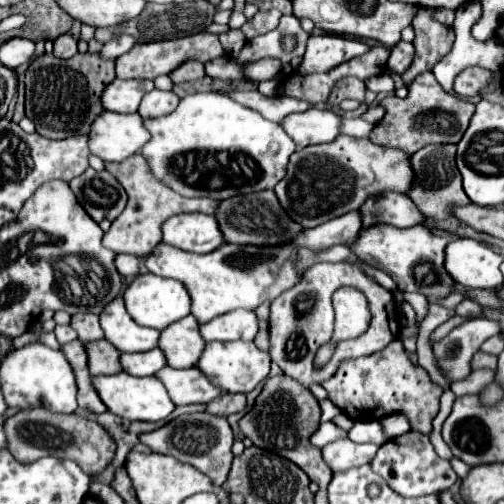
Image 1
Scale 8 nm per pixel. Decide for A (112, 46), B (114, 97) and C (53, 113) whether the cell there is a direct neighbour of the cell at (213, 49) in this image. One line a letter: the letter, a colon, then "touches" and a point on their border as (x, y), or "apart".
A: touches (126, 51)
B: touches (134, 78)
C: touches (115, 68)

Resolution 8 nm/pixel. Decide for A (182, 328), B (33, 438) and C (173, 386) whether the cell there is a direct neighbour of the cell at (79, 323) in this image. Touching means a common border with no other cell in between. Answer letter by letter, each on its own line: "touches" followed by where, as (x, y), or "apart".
A: apart
B: apart
C: apart

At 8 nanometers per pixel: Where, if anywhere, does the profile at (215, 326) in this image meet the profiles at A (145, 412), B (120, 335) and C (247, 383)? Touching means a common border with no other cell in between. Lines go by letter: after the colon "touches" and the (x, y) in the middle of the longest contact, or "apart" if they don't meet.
A: apart
B: apart
C: touches (230, 340)

